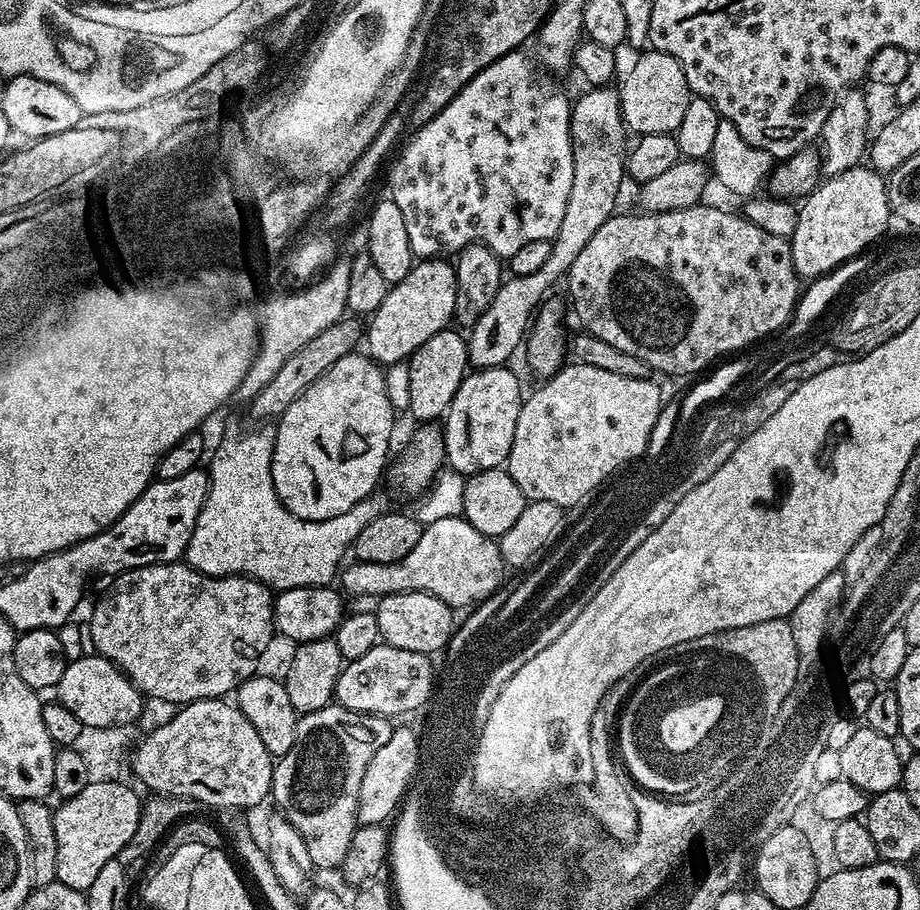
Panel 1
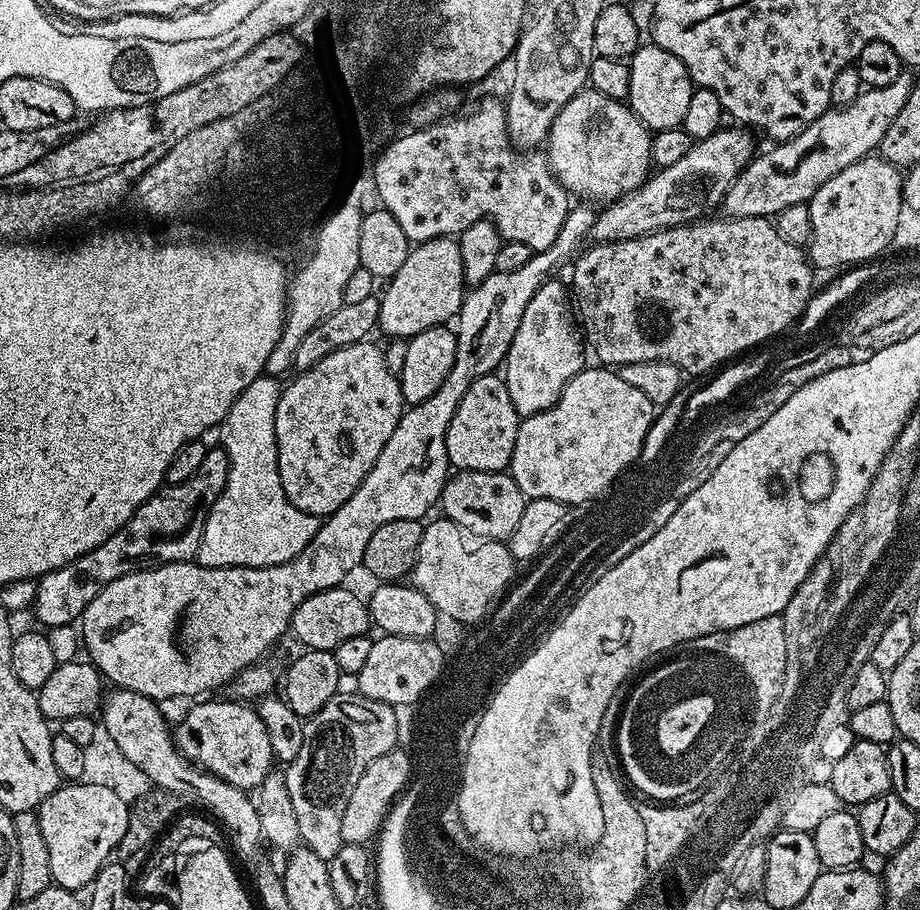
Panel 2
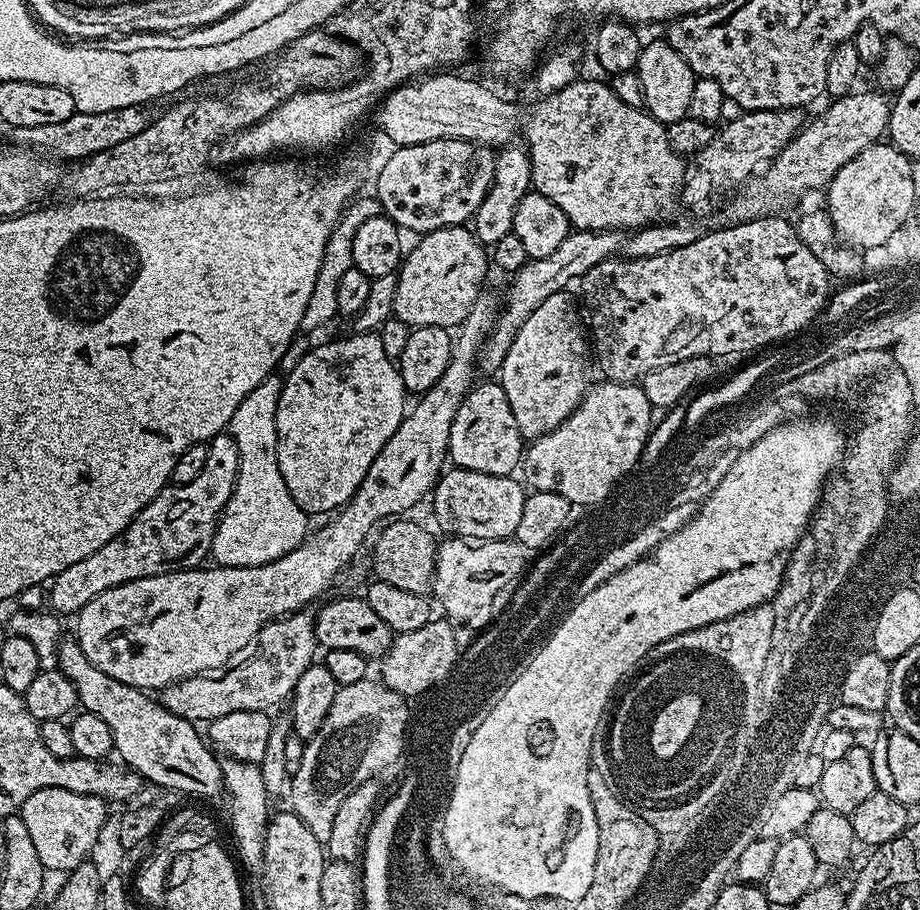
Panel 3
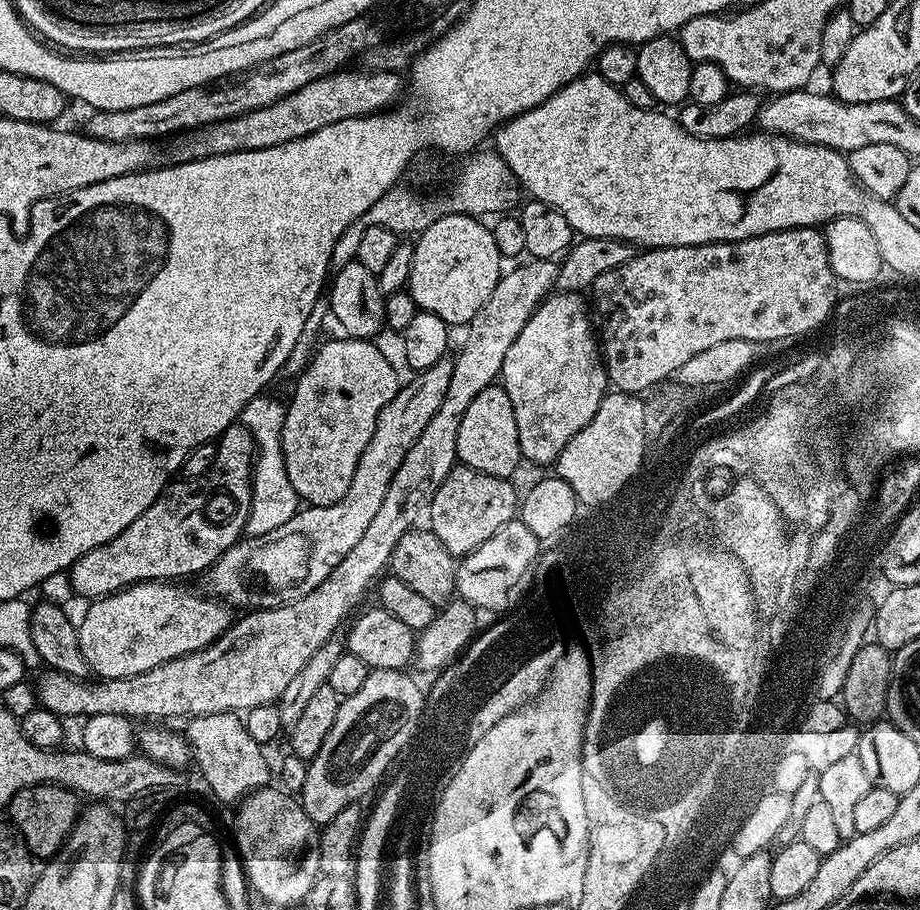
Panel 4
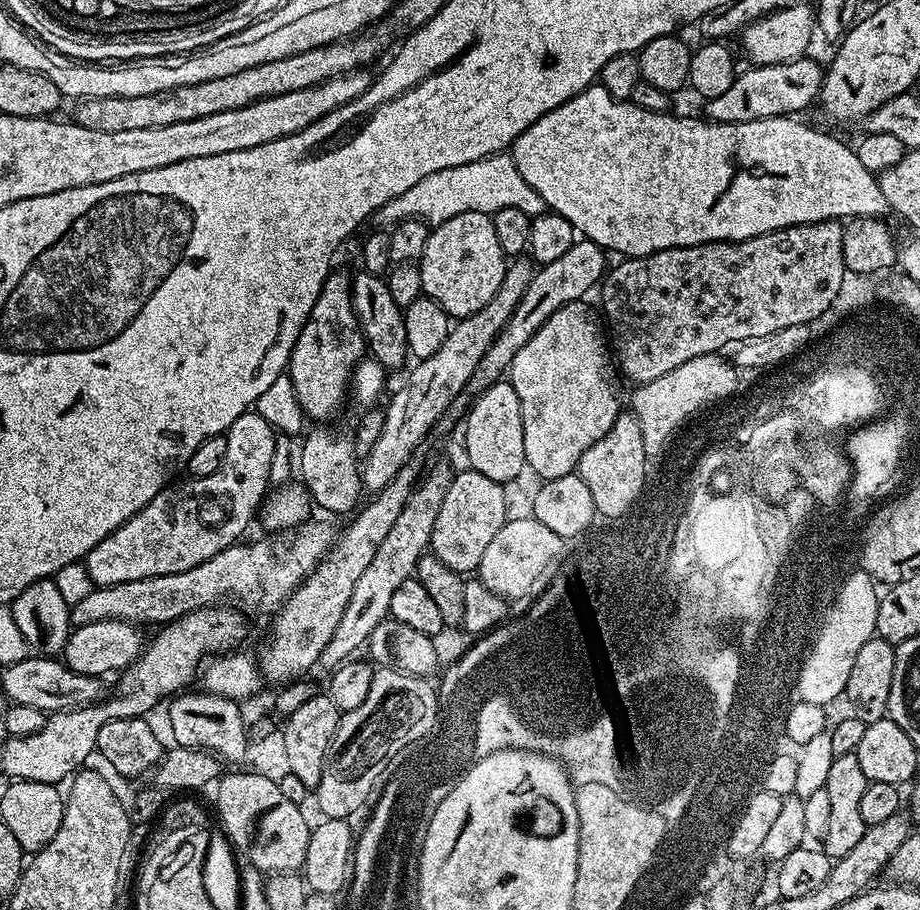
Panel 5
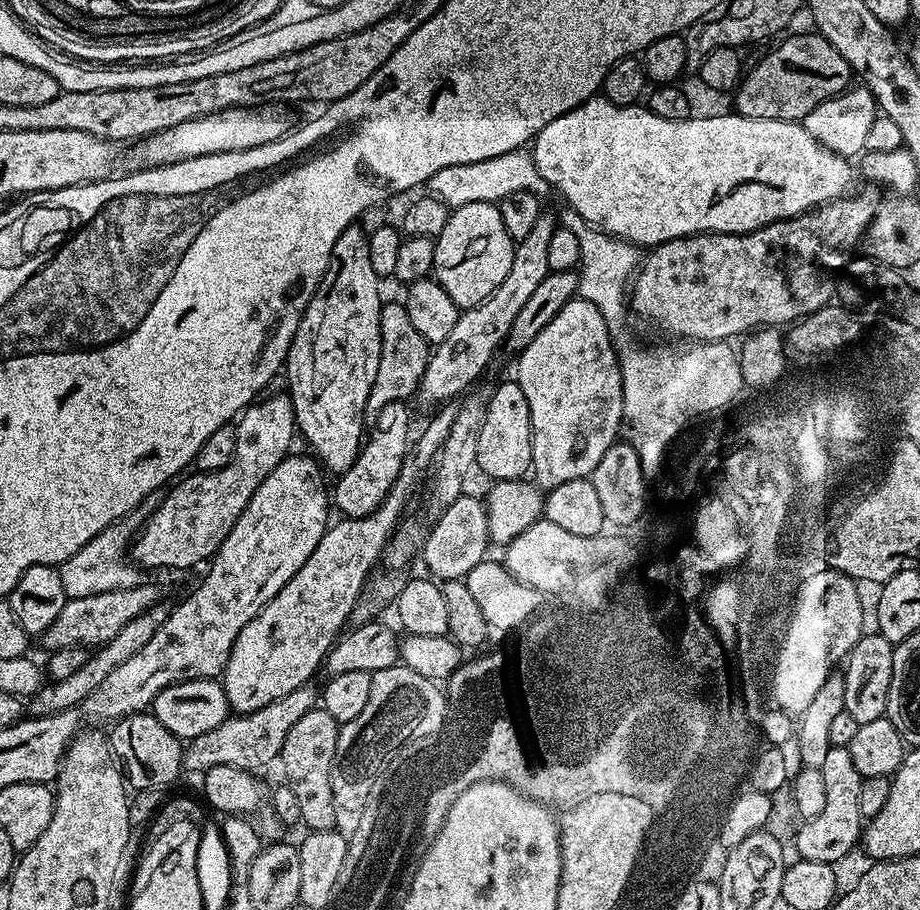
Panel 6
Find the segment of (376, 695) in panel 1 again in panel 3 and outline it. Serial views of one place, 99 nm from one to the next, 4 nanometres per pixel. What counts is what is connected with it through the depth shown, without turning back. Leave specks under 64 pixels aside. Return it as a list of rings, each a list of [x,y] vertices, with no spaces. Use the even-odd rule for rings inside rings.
[[[433,618],[426,626],[422,626],[422,630],[399,633],[393,639],[390,650],[379,661],[379,679],[386,687],[393,688],[399,696],[405,698],[420,698],[431,692],[452,675],[458,664],[455,630],[447,619]]]

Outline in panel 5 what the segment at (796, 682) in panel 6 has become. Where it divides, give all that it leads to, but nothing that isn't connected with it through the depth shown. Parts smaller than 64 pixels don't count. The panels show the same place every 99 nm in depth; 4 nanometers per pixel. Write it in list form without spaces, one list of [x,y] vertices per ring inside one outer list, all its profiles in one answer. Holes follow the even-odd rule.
[[[865,573],[855,574],[844,581],[840,602],[830,612],[826,620],[826,628],[820,636],[820,642],[812,654],[810,664],[806,664],[804,678],[802,678],[802,692],[814,704],[827,707],[837,697],[843,695],[858,651],[875,637],[880,597],[879,591],[876,590],[878,588],[875,581]]]

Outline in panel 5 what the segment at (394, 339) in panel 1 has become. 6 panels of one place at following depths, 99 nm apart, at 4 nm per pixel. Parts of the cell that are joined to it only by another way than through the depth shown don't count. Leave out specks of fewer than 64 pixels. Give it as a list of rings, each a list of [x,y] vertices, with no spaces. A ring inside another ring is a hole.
[[[486,212],[458,214],[429,231],[426,250],[419,258],[422,293],[436,300],[449,317],[463,318],[482,310],[502,286],[506,257],[498,246],[494,222]]]

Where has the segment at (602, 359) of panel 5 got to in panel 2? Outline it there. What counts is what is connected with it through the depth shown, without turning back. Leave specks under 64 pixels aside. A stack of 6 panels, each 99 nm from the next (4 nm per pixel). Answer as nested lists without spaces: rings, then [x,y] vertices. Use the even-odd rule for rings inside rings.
[[[549,278],[530,298],[530,306],[526,306],[522,322],[518,322],[518,334],[514,334],[502,365],[502,379],[506,390],[510,390],[510,402],[514,402],[514,410],[521,418],[545,412],[556,403],[570,378],[586,367],[586,344],[578,327],[569,285],[556,279]]]

